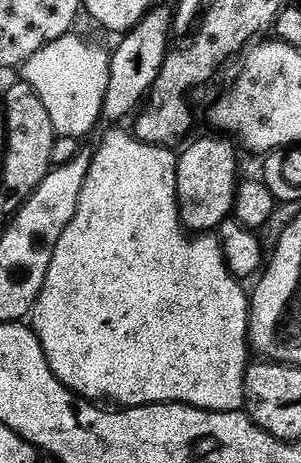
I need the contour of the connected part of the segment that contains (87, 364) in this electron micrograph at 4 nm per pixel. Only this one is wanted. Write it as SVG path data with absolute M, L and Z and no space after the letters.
M117 126L114 132L109 132L101 140L101 149L93 152L93 170L83 186L83 194L79 206L75 210L75 218L71 218L71 226L63 230L63 238L59 238L59 246L55 246L55 258L51 258L51 270L47 270L47 278L43 282L43 290L39 294L37 304L31 313L31 327L33 333L39 338L43 346L43 354L51 366L51 370L72 392L78 396L85 397L90 402L105 402L101 400L110 400L110 405L120 406L121 408L138 408L144 404L189 404L193 408L206 408L208 412L240 412L245 406L245 369L251 363L251 345L249 343L249 310L251 307L251 296L247 291L246 285L233 277L231 270L226 266L221 249L221 241L213 234L197 234L192 238L184 224L181 223L181 215L177 209L177 179L175 177L175 156L172 151L163 150L159 146L144 144L142 140L137 139L132 131Z

